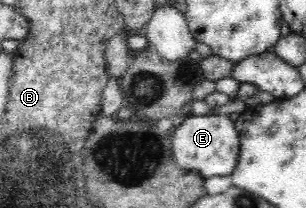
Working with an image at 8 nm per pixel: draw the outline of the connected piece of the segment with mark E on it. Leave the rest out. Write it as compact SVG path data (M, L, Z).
M190 114L173 130L171 149L173 159L181 169L199 171L203 177L225 177L237 165L239 151L239 132L228 115L196 115Z

